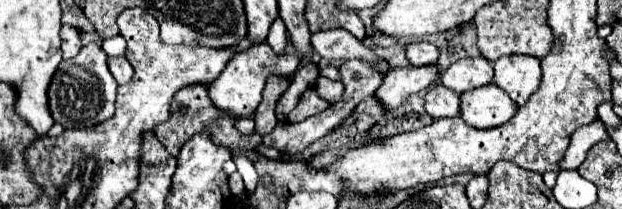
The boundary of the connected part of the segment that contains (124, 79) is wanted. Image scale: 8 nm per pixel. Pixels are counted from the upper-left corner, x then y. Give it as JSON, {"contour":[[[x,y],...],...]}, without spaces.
{"contour":[[[108,57],[108,69],[114,75],[114,79],[118,81],[118,85],[124,85],[132,79],[134,71],[132,65],[128,63],[126,57]]]}

